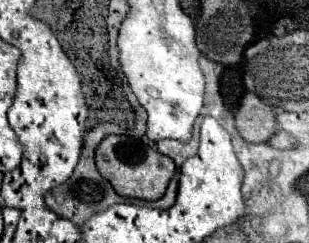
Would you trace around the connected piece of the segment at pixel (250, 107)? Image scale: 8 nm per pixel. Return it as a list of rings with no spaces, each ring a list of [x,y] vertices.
[[[246,92],[240,108],[236,110],[236,128],[244,140],[254,144],[268,142],[276,132],[276,116],[256,94]]]

